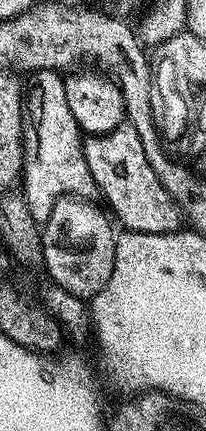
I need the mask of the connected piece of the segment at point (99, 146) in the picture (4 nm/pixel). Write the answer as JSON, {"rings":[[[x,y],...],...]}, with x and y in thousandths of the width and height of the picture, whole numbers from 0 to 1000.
{"rings":[[[592,281],[544,304],[505,311],[437,311],[408,325],[422,392],[442,392],[442,411],[461,420],[476,445],[568,487],[587,506],[592,529],[694,541],[811,541],[864,534],[883,524],[888,501],[854,466],[811,448],[811,439],[752,411],[752,392],[733,392],[733,374],[714,374],[714,355],[694,355],[694,327],[675,327],[675,309],[621,285]]]}

